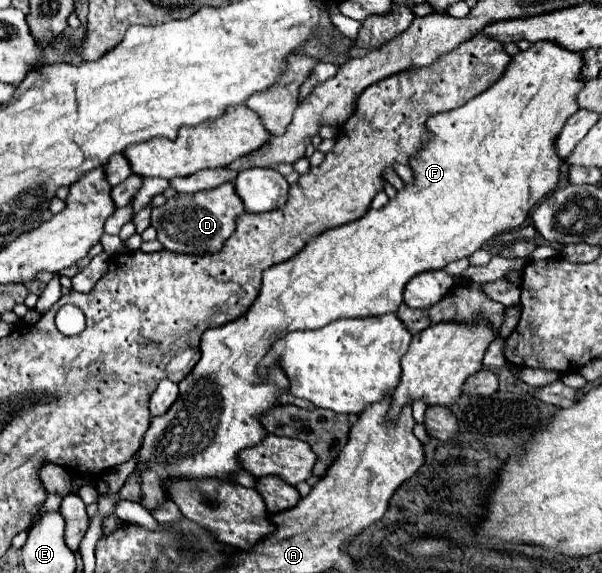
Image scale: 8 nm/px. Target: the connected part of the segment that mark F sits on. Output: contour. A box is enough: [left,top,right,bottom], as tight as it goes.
[138,41,582,513]

